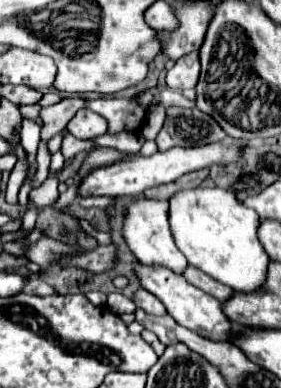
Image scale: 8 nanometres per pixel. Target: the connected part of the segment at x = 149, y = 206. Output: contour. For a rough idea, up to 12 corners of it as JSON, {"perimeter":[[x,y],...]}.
{"perimeter":[[147,196],[123,210],[123,238],[143,264],[183,274],[169,202]]}

